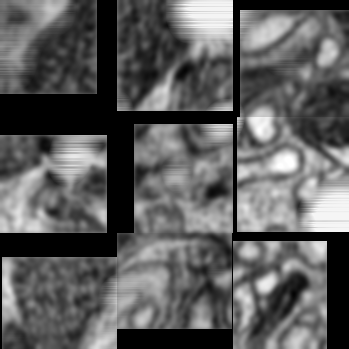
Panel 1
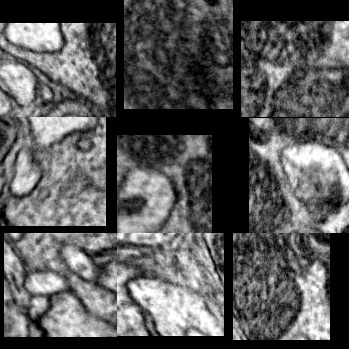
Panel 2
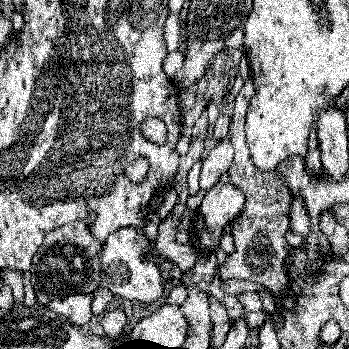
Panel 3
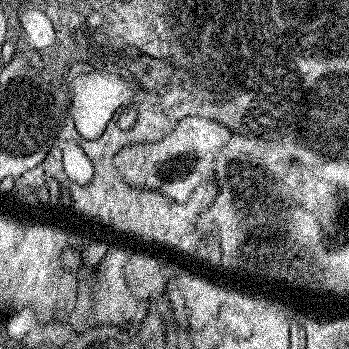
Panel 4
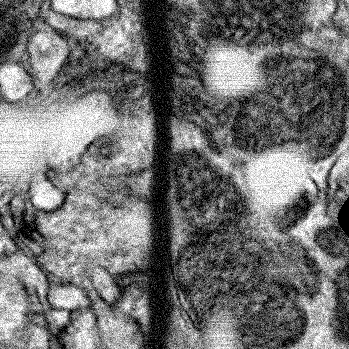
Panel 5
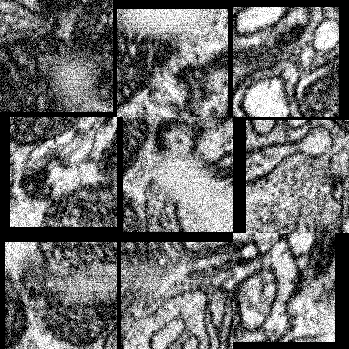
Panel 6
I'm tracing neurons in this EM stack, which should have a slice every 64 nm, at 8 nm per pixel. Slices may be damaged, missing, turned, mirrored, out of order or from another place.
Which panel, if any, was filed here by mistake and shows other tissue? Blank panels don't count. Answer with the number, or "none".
3

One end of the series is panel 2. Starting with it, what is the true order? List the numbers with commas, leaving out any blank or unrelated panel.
2, 5, 4, 6, 1

